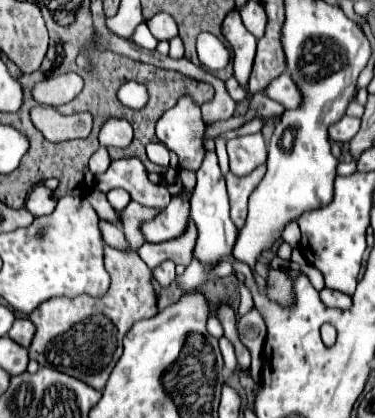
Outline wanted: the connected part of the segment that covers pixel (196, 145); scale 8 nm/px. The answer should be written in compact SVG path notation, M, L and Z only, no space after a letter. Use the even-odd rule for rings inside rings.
M183 96L157 122L157 140L179 156L181 166L199 166L203 162L201 112L189 96Z

